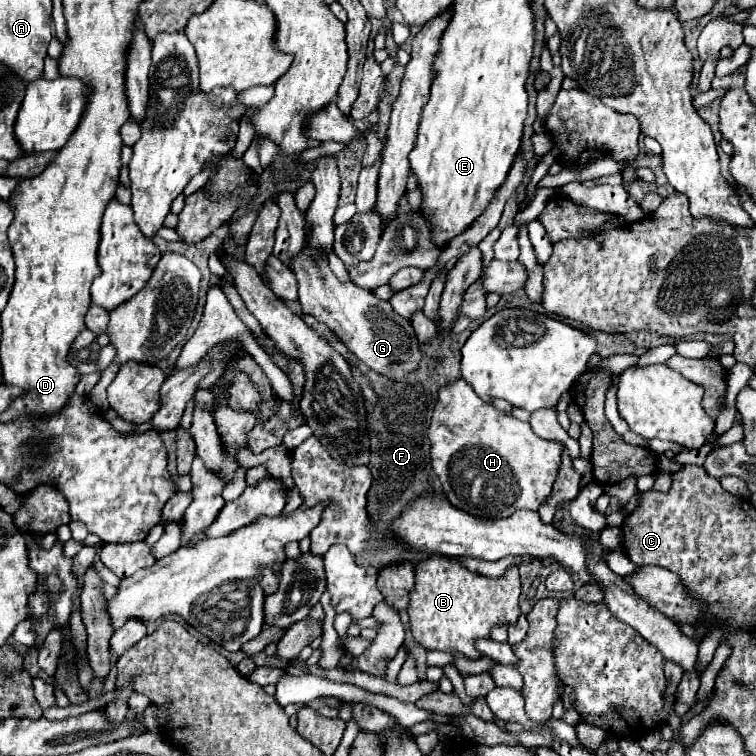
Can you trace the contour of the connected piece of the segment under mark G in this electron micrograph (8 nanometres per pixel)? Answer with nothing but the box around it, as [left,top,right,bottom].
[291,240,421,380]

